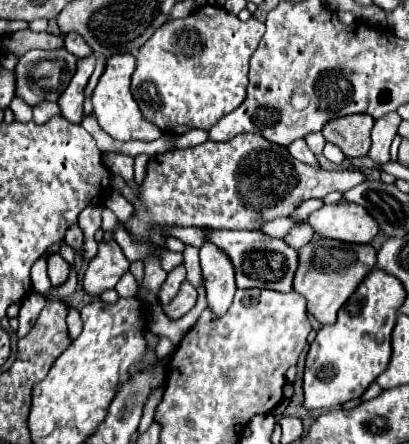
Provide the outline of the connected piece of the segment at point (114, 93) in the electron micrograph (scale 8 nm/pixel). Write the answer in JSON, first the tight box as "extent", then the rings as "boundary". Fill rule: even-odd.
{"extent":[91,53,163,141],"boundary":[[[131,53],[111,55],[111,57],[105,61],[105,71],[103,71],[103,75],[101,75],[101,79],[99,79],[97,87],[95,87],[95,93],[93,93],[93,97],[91,97],[91,101],[93,101],[93,113],[95,113],[97,121],[99,121],[99,125],[103,127],[103,131],[107,131],[107,133],[109,133],[113,139],[117,139],[117,141],[129,141],[129,139],[155,141],[155,139],[159,139],[159,137],[163,135],[163,131],[161,131],[159,127],[155,127],[153,123],[149,123],[149,121],[141,115],[141,111],[139,111],[139,107],[137,107],[137,103],[135,103],[135,99],[133,99],[133,95],[131,95],[131,91],[129,91],[129,83],[131,83],[133,69],[135,69],[135,57],[133,57]]]}

